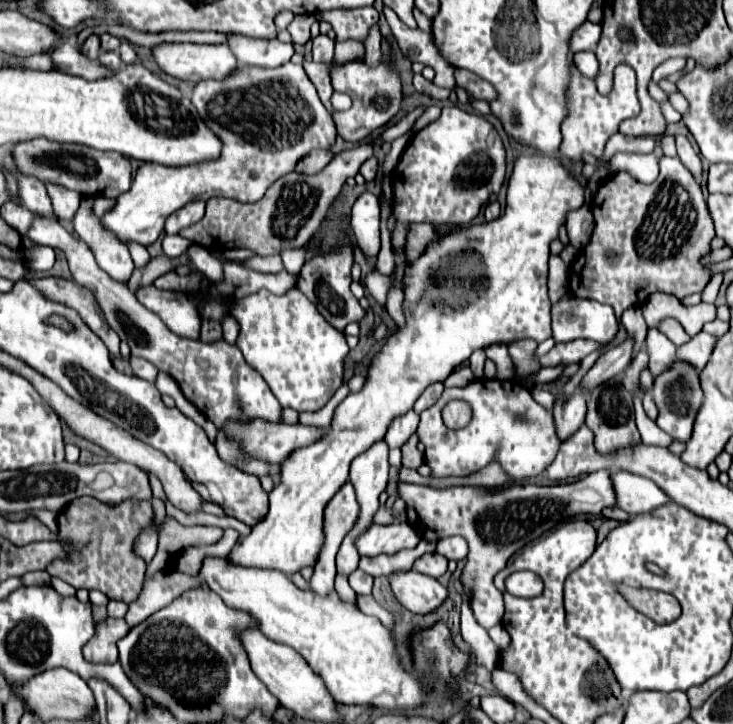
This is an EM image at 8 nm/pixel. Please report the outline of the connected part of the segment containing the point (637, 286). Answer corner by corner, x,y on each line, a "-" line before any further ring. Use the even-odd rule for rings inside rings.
663,156
663,158
659,160
659,178
657,178
653,184
641,184
641,182
635,180
629,172
617,172
617,174
613,174
613,176
601,186
601,190
595,194
591,212
593,212
593,216
595,216
595,230
593,230
593,236
591,236
589,244
583,248
579,262
575,262
575,264
571,266
571,270
569,270
569,288
571,288
571,292
573,292
577,298
597,300
597,302
601,302
601,304
609,304
609,306
615,310
617,320
619,320
619,326
621,326
621,334
617,334
617,342
623,342
623,340
625,340
625,334
627,334
625,328
623,328
623,324
621,324
621,314
623,314
627,308
641,306
641,304
649,298
649,294
653,294
653,292
665,292
665,294
671,294
671,296
683,300
685,296
691,296
691,294
701,292
701,290
709,284
709,280
713,278
711,264
703,264
701,260
703,260
703,256
707,256
707,254
711,252
711,240
715,238
715,228
713,228
713,222
711,222
711,216
709,216
709,210
707,210
707,204
705,204
701,186
695,182
695,178
689,174
689,170
681,164
679,158
667,158
667,156
-
663,184
665,184
665,200
667,200
665,204
667,204
667,206
661,208
661,204
657,202
657,194
661,194
-
599,228
609,230
609,234
611,234
613,238
617,238
617,240
599,240

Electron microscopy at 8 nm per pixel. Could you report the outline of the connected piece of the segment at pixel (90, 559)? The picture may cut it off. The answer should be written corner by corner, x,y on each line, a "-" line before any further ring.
77,498
65,506
59,524
59,544
67,552
67,558
57,558
47,566
51,576
57,576
73,588
101,590
111,600
133,602
141,592
145,576
145,562
133,554
133,542
141,528
149,526
153,508
145,500
125,500
113,506
93,498

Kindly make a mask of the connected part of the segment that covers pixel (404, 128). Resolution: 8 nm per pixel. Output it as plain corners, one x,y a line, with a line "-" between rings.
417,108
413,114
409,114
409,116
403,116
399,122
391,124
387,130
383,130
383,134
381,134
381,140
383,140
383,142
393,142
395,138
399,138
399,136
407,134
407,132
409,132
409,128
413,126
413,122
415,122
415,120
421,116
421,112
423,112
423,108

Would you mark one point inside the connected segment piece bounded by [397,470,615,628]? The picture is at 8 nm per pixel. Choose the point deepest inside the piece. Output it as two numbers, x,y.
495,526

